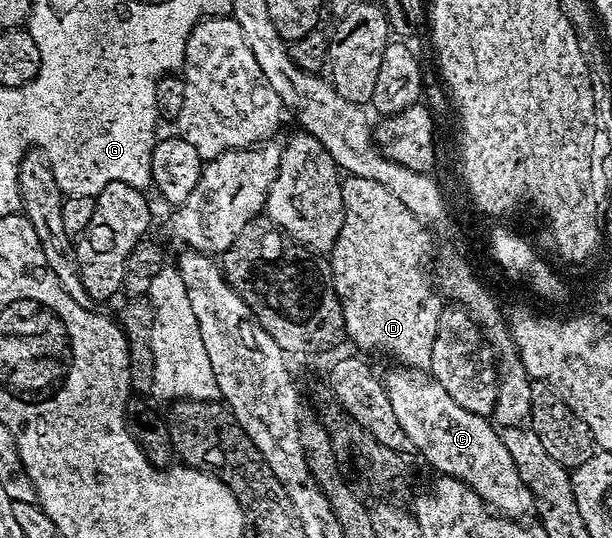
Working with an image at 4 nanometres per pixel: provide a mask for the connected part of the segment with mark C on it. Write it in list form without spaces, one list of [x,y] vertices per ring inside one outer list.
[[[401,373],[405,374],[384,375],[383,383],[392,411],[418,455],[425,457],[438,470],[438,475],[457,478],[476,494],[522,494],[522,498],[506,500],[504,513],[517,520],[524,519],[524,514],[534,509],[533,496],[527,484],[523,484],[515,460],[511,460],[511,452],[503,448],[494,423],[488,417],[481,417],[455,404],[443,385],[428,373]]]

